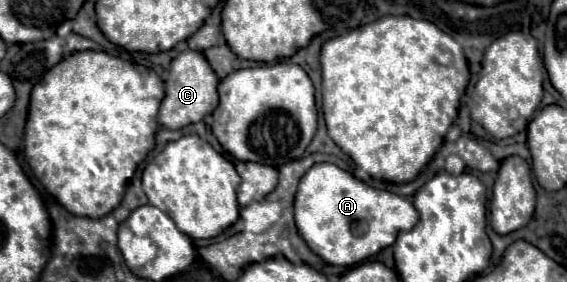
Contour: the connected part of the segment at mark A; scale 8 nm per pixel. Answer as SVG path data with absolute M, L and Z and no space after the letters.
M321 162L301 178L295 196L295 224L307 246L327 264L355 266L391 246L399 232L417 224L417 210L409 198L375 190L335 164Z

